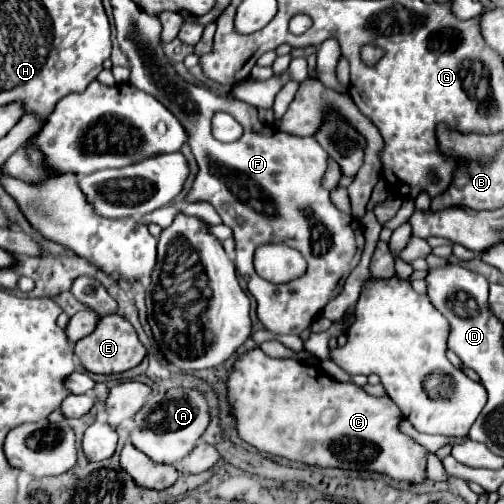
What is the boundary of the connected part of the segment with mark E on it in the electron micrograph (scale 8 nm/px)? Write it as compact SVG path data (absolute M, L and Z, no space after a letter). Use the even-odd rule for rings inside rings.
M114 312L114 314L102 316L96 330L88 338L82 338L82 340L76 342L76 356L80 358L80 362L84 364L84 368L88 372L94 372L94 374L120 374L120 372L126 372L130 368L136 368L144 360L146 348L138 340L136 330L132 328L132 324L124 316Z

